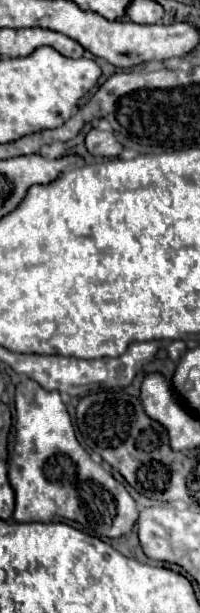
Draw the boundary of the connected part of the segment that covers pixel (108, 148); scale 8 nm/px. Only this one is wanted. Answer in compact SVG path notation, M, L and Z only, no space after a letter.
M99 128L89 130L89 134L85 136L85 146L93 156L107 156L107 158L115 158L123 150L113 132L103 132Z

